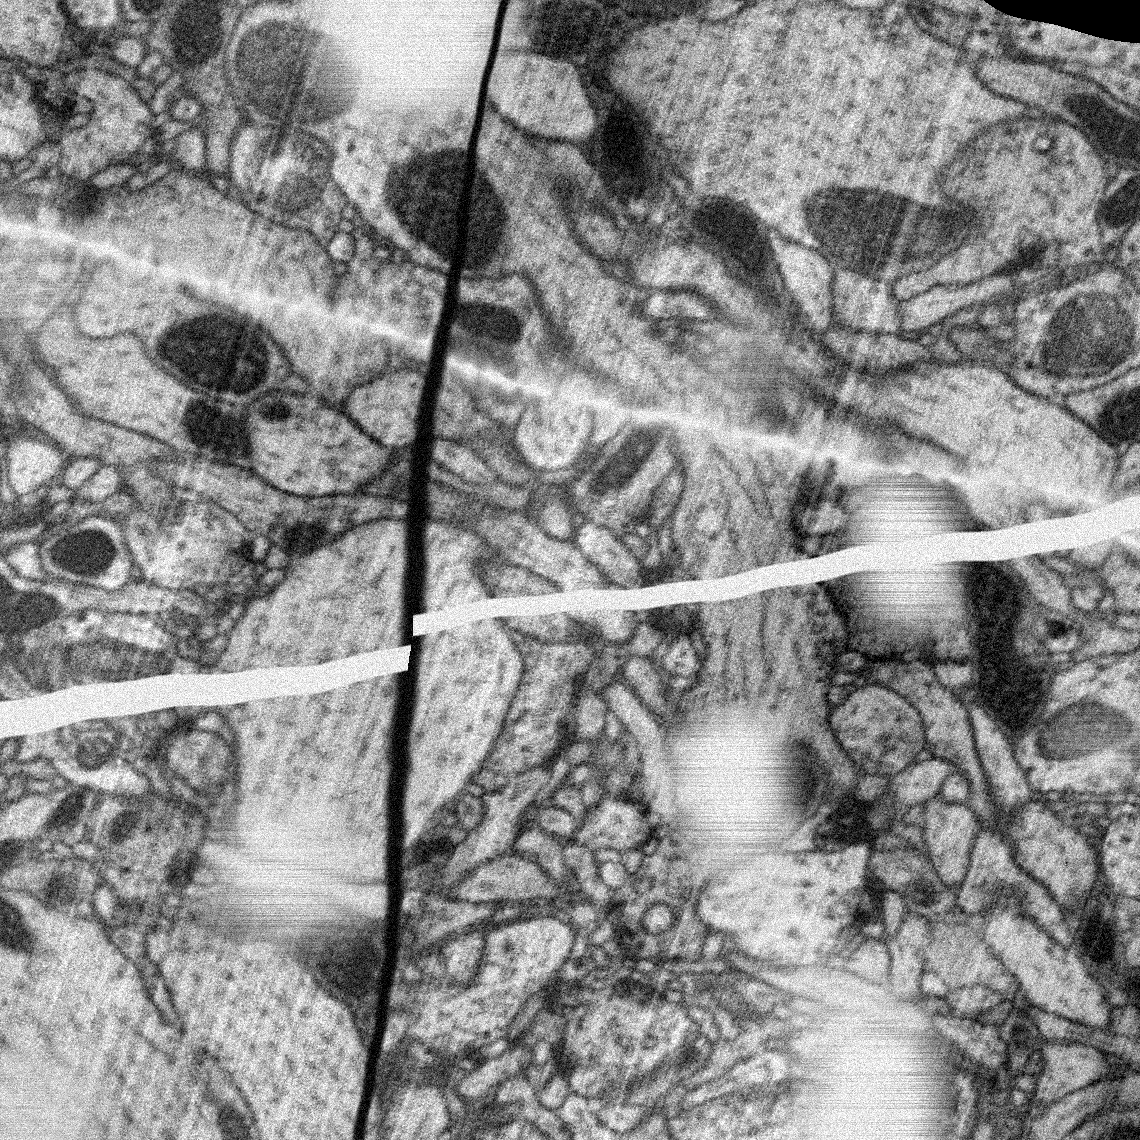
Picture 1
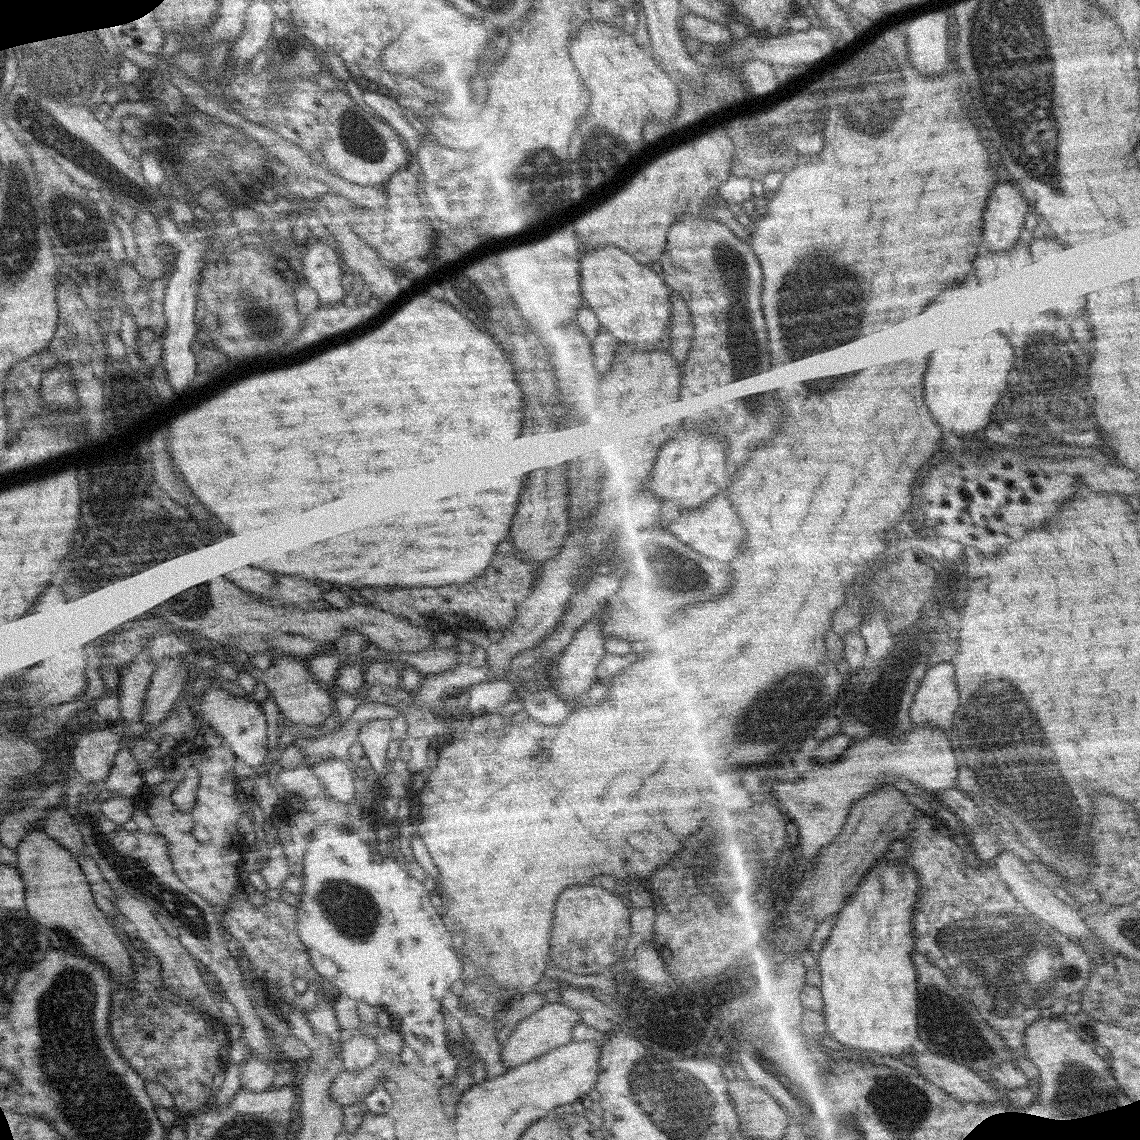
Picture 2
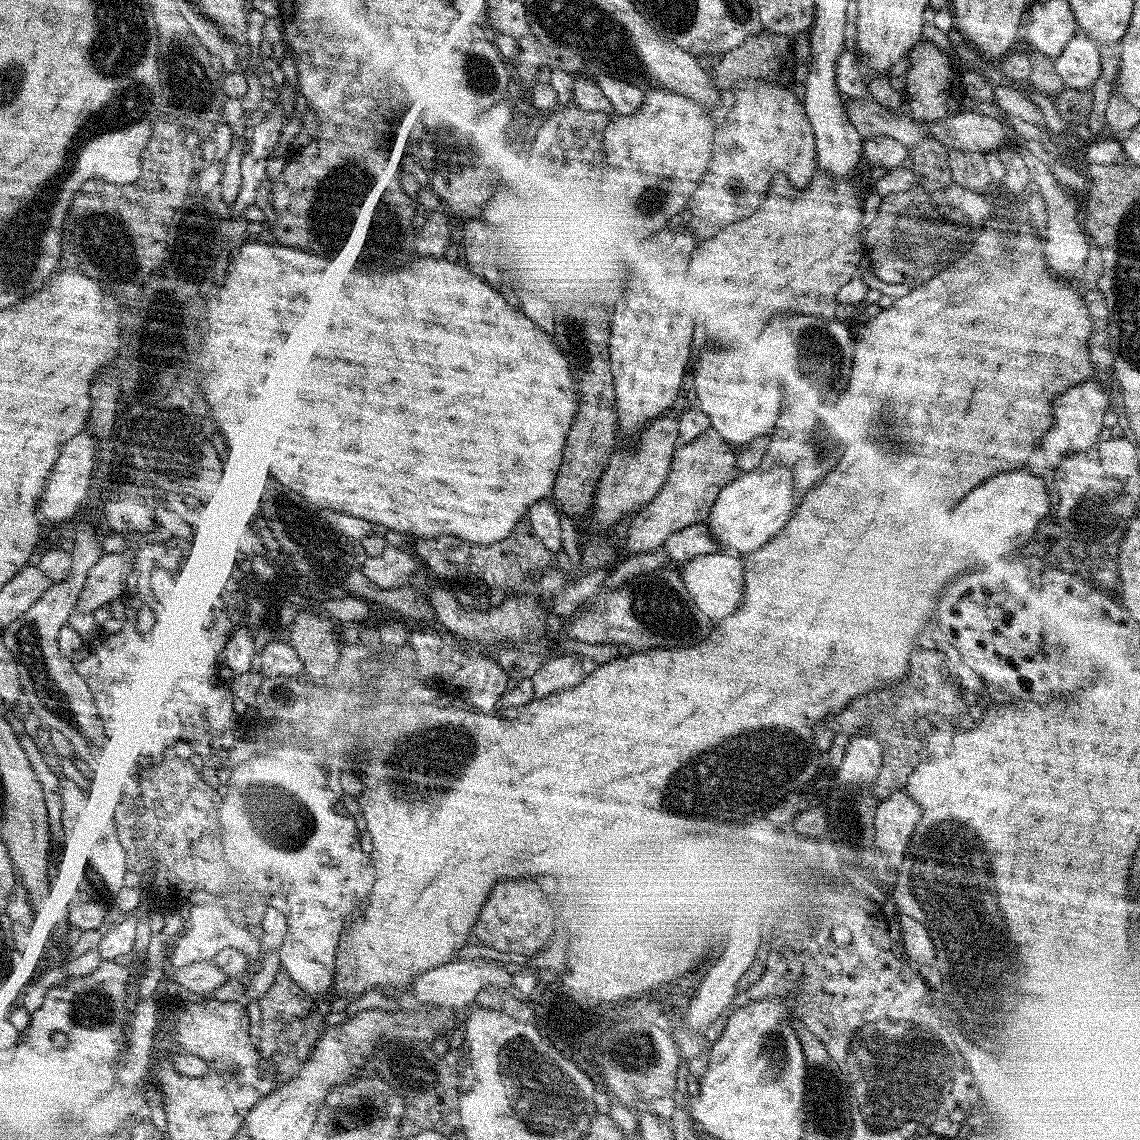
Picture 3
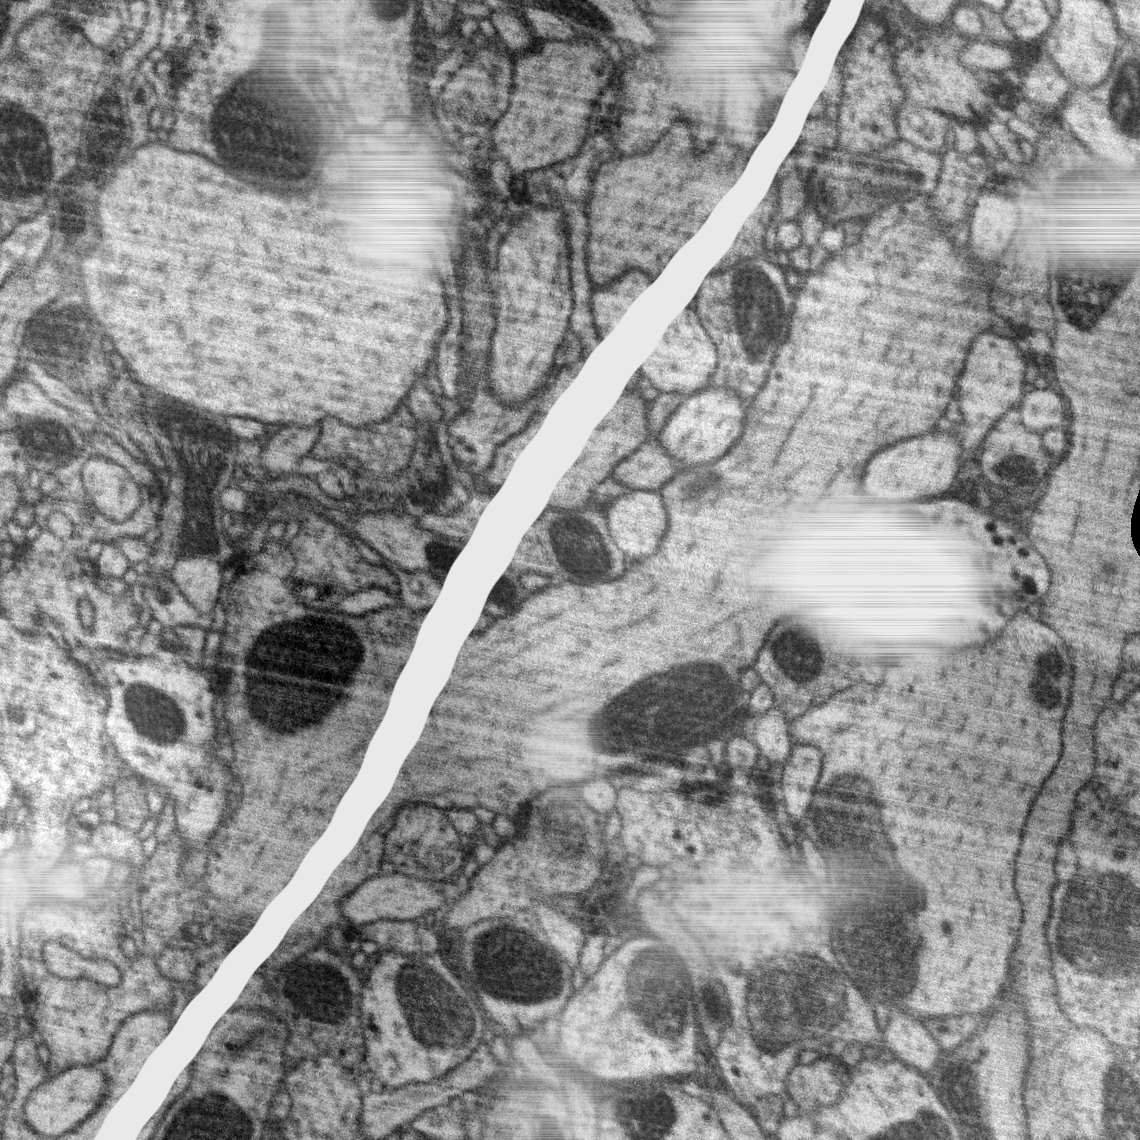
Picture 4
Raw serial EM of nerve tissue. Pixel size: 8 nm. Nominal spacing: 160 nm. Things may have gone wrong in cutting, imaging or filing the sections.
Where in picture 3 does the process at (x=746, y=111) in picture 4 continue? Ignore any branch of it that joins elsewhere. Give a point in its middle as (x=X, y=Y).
(x=840, y=147)

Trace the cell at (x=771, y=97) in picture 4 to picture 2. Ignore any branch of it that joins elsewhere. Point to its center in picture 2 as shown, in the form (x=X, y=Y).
(x=761, y=81)

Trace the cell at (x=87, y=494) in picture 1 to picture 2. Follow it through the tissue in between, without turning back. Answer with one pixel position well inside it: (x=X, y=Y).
(x=449, y=133)

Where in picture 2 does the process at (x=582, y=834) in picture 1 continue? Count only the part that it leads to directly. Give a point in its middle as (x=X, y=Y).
(x=375, y=737)

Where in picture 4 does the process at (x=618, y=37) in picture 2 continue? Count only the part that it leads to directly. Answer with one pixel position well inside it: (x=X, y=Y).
(x=654, y=89)

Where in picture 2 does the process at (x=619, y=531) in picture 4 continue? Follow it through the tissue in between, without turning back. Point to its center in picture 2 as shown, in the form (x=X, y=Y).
(x=717, y=530)

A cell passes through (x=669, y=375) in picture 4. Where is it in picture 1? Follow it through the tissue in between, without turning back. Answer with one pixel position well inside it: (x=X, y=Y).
(x=402, y=407)

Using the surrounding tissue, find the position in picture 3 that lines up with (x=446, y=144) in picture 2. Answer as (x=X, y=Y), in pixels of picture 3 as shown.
(x=574, y=99)

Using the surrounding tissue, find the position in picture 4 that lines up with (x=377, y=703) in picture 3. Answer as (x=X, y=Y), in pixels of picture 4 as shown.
(x=250, y=601)

